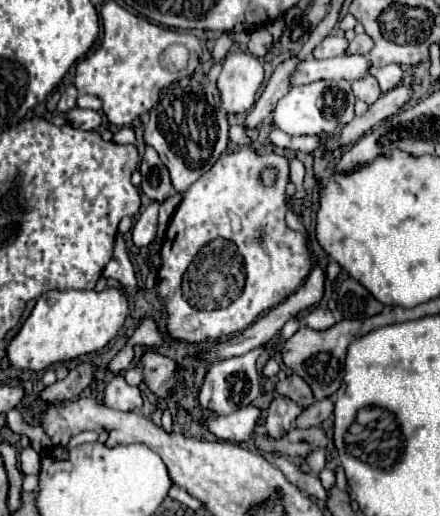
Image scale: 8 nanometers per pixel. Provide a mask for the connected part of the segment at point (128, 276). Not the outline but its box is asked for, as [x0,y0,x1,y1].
[103,234,137,292]

